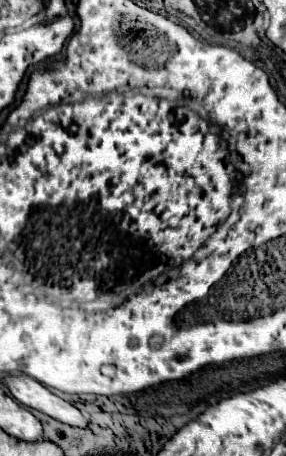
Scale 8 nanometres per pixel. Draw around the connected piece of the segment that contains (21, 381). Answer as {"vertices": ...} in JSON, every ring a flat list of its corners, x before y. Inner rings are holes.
{"vertices":[[8,375,2,379,2,383,10,389,12,397,26,407,38,409,62,423,72,425,72,427,88,425,88,421,76,407,72,407,68,401,54,395,50,389,46,389,42,383,38,383,36,379,28,377,28,375]]}

